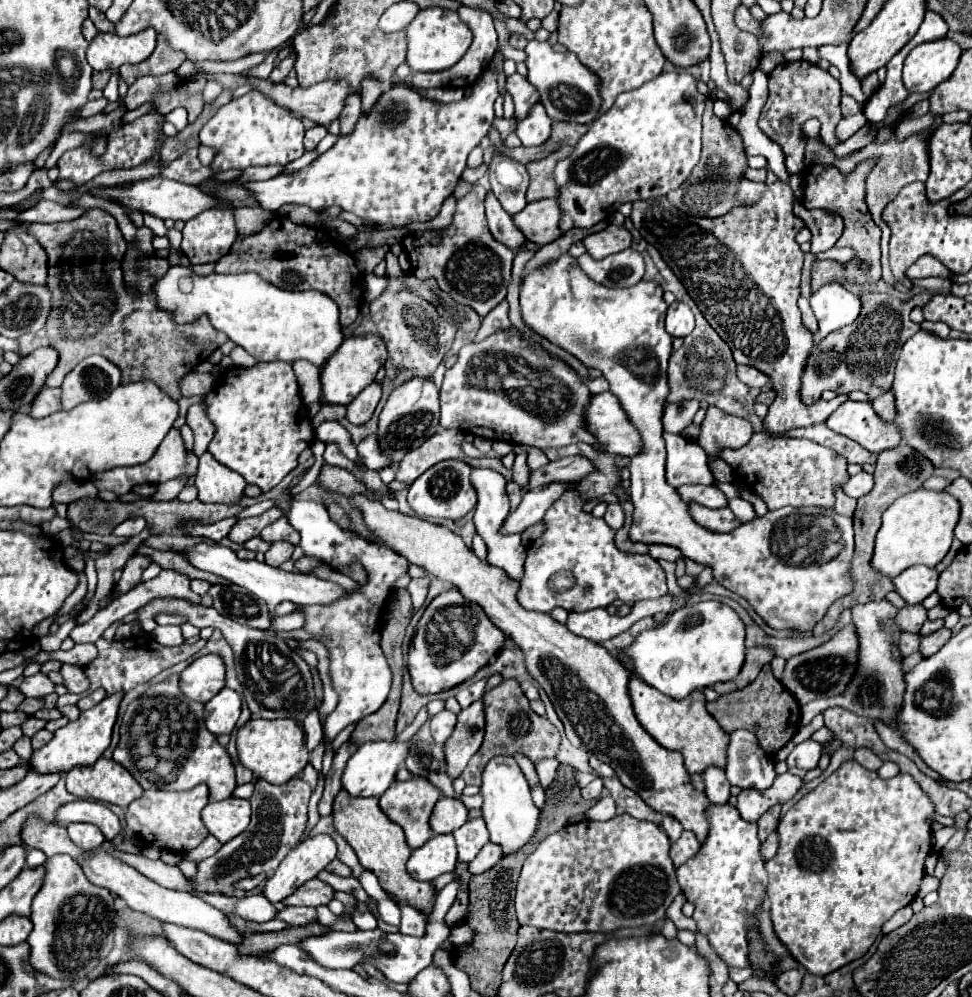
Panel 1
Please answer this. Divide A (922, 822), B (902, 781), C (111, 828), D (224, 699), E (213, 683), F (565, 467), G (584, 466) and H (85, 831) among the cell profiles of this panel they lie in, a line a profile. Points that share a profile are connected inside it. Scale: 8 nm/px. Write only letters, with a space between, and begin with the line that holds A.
A B
C
D
E
F G
H

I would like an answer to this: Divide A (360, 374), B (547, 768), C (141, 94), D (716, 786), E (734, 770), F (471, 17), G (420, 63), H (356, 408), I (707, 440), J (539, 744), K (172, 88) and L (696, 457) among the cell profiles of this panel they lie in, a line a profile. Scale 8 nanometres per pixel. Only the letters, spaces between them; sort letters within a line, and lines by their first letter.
A
B
C K
D
E
F
G
H
I
J
L

